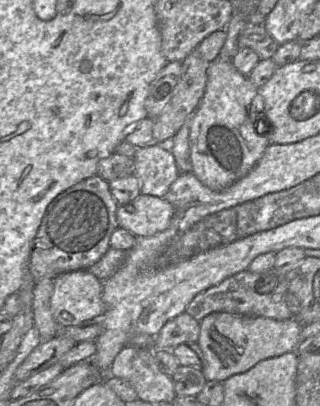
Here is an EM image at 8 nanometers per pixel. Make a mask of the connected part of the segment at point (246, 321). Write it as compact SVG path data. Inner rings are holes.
M214 312L200 321L198 345L203 353L201 371L207 381L224 382L229 377L244 373L258 362L295 351L300 343L302 325L293 317L275 320L262 316L245 316Z

